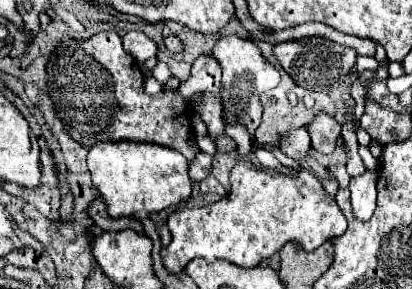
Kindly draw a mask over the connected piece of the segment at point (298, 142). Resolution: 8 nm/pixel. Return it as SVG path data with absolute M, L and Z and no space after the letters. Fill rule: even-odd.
M302 126L299 129L293 129L289 135L281 135L281 151L291 157L291 159L299 159L299 157L307 157L307 151L311 147L311 140L307 127Z

